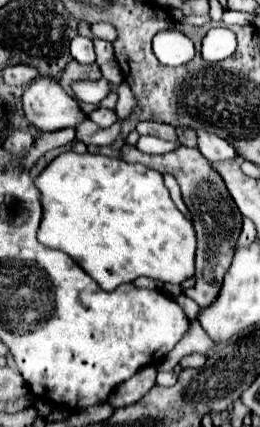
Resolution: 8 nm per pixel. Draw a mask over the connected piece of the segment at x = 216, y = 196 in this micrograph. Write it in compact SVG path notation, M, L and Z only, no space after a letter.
M124 146L122 148L122 160L124 162L142 162L152 170L158 170L160 174L172 174L178 180L178 186L182 190L182 200L188 206L192 214L192 224L198 238L198 250L196 250L196 286L184 290L186 296L196 300L202 308L216 300L222 278L226 270L230 268L232 256L234 256L234 242L242 228L242 214L236 208L232 196L228 194L222 178L212 170L210 162L200 154L198 148L186 148L178 146L176 150L160 156L148 156L142 154L136 146Z

